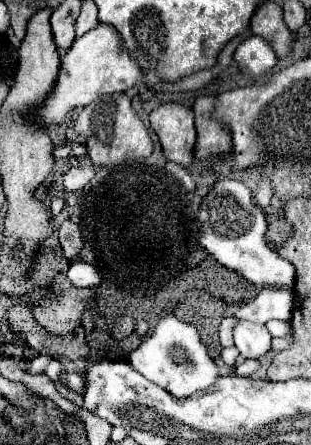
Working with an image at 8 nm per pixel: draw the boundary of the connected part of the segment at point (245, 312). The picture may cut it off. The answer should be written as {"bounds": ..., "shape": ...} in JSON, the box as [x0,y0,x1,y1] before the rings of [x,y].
{"bounds":[235,289,293,323],"shape":[[[261,289],[259,295],[235,311],[235,317],[253,323],[267,323],[271,319],[289,321],[293,311],[293,293],[287,289]]]}

